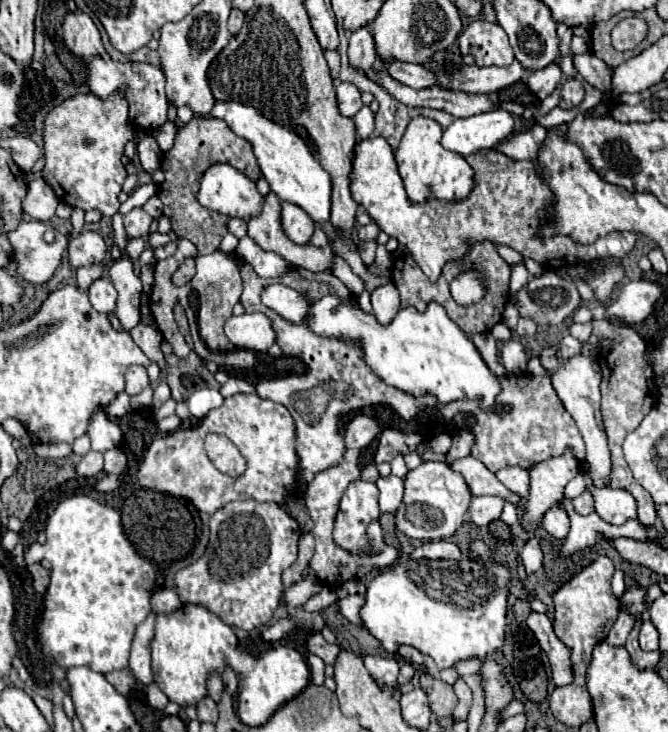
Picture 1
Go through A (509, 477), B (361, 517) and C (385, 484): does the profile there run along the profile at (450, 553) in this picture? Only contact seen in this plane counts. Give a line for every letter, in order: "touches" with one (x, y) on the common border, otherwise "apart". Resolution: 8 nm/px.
A: apart
B: apart
C: apart

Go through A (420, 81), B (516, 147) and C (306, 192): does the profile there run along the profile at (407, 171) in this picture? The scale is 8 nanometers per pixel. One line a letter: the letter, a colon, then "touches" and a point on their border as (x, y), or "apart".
A: apart
B: apart
C: apart

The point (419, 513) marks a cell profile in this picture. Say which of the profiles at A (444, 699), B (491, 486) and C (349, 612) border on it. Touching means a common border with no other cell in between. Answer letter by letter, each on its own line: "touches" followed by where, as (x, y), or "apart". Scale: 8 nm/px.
A: apart
B: touches (463, 478)
C: apart

